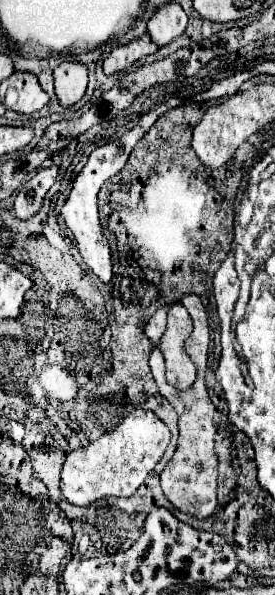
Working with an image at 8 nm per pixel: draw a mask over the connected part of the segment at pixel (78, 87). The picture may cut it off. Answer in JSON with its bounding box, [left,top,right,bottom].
[55,63,87,107]

